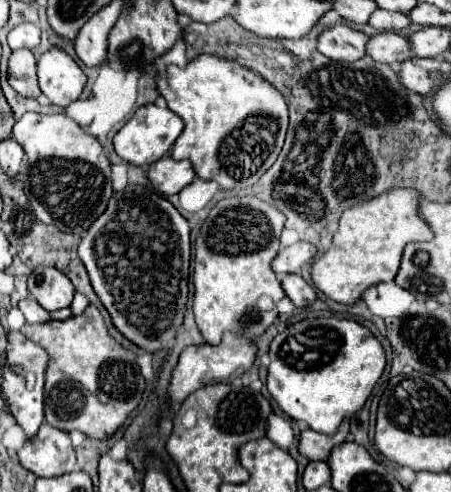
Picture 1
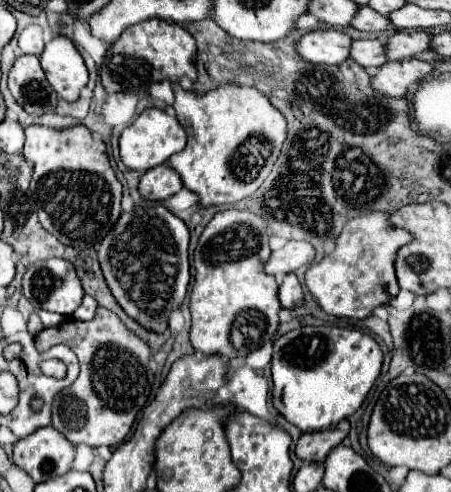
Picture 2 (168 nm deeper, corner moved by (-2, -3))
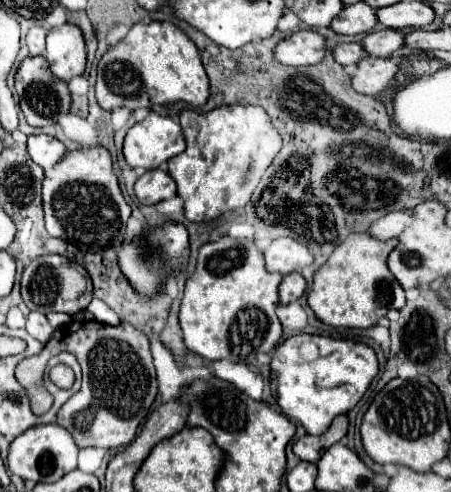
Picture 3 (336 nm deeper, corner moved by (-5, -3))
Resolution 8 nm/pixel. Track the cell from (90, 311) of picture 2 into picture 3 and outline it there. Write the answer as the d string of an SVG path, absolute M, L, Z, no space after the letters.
M92 299L88 311L94 315L96 321L102 321L102 323L108 323L108 325L118 325L120 323L118 315L106 303L102 303L100 299Z

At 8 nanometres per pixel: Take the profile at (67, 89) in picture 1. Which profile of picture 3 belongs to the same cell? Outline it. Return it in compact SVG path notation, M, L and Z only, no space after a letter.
M64 23L60 27L52 27L48 31L46 43L50 45L50 49L46 49L46 59L50 63L50 69L54 75L58 75L58 79L70 81L76 75L82 75L86 69L86 45L84 45L84 37L80 27L72 25L72 23Z

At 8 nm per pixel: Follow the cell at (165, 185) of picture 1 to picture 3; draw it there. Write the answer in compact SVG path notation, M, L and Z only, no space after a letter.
M164 169L146 171L134 185L136 199L142 205L154 205L176 195L176 183Z

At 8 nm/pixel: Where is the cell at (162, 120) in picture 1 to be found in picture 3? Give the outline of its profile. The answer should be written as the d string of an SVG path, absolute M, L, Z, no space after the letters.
M150 113L144 121L136 123L124 139L124 157L130 167L158 169L168 159L186 149L182 129L170 117Z

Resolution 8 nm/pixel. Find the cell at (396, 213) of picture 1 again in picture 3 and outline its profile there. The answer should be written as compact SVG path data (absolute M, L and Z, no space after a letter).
M350 233L346 243L340 243L324 267L314 273L314 283L308 293L308 305L316 319L330 327L368 329L386 317L390 309L402 309L406 303L404 289L394 279L386 265L386 257L396 247L396 239L378 241L368 233Z

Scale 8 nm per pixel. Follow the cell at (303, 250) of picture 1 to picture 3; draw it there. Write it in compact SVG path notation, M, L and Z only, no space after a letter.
M290 237L274 239L270 247L264 249L264 259L266 259L268 271L278 271L282 275L300 271L302 267L314 261L314 257L310 255L310 249L306 249L306 245Z

